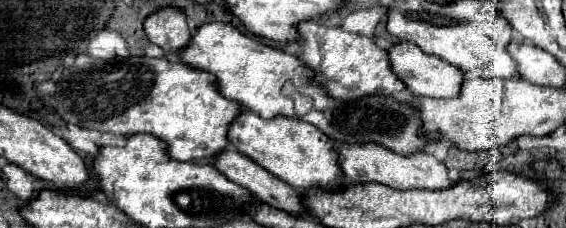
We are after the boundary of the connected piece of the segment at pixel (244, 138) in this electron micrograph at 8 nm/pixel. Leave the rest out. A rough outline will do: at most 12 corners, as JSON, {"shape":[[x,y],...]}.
{"shape":[[244,110],[230,144],[304,192],[340,188],[316,126]]}

